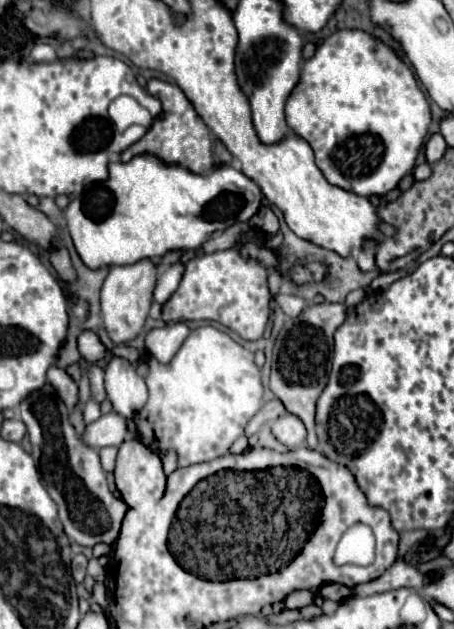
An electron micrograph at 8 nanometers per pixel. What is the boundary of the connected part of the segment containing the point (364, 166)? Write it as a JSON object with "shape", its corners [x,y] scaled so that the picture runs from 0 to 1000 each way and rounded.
{"shape":[[[756,46],[720,59],[663,110],[659,132],[641,145],[628,186],[632,199],[694,240],[694,259],[725,291],[800,313],[848,310],[910,272],[923,237],[949,196],[945,164],[907,108],[852,72],[804,49]]]}

